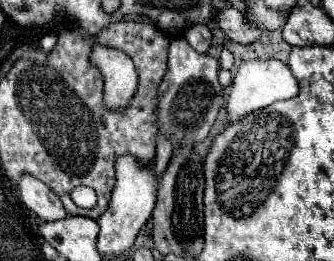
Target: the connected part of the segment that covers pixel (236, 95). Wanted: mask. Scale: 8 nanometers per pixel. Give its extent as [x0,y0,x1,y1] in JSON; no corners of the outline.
[226,60,298,122]

